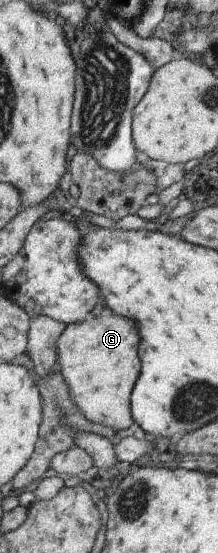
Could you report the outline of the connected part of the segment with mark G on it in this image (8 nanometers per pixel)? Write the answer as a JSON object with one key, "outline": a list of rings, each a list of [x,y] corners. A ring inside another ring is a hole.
{"outline":[[[106,309],[100,316],[68,325],[58,340],[57,363],[69,383],[70,398],[91,423],[102,424],[116,432],[130,428],[134,422],[133,392],[142,368],[138,354],[142,338],[138,330],[136,320]]]}

